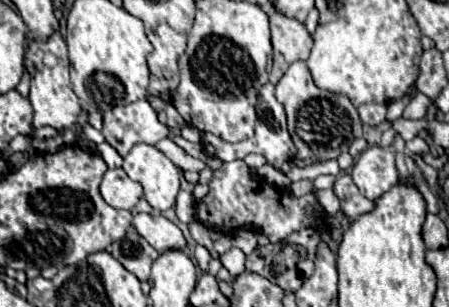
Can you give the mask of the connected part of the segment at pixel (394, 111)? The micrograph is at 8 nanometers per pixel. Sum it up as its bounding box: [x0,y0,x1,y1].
[387,87,417,121]

